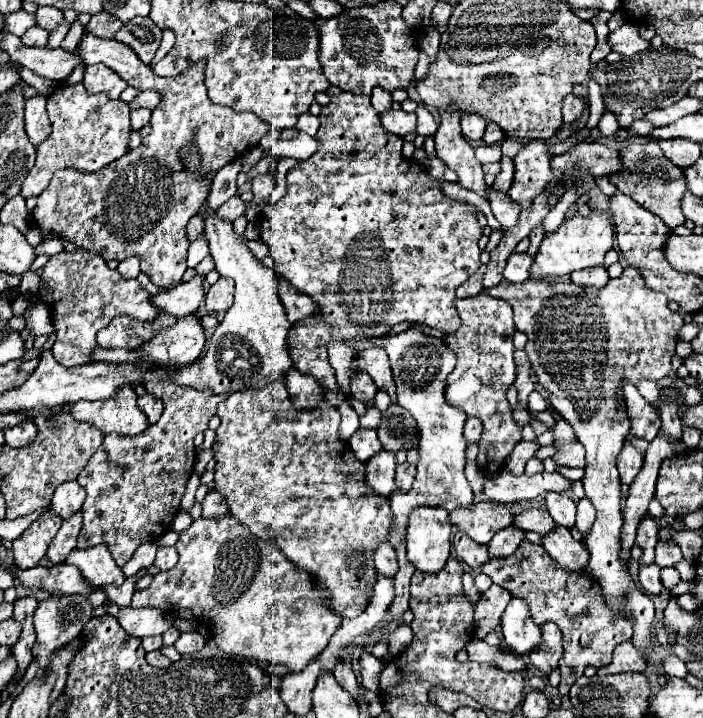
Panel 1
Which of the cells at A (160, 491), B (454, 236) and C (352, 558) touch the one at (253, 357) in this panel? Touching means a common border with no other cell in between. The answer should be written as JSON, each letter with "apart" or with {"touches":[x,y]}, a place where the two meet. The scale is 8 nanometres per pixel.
{"A":{"touches":[197,388]},"B":{"touches":[288,346]},"C":{"touches":[256,388]}}

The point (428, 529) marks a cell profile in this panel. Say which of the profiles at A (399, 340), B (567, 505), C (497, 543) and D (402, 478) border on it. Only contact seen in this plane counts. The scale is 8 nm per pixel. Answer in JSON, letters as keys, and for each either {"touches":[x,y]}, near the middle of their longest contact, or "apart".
{"A":{"touches":[420,507]},"B":"apart","C":"apart","D":"apart"}

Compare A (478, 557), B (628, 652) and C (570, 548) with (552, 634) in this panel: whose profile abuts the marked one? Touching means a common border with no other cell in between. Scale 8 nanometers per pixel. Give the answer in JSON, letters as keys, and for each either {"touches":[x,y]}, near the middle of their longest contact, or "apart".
{"A":"apart","B":"apart","C":"apart"}

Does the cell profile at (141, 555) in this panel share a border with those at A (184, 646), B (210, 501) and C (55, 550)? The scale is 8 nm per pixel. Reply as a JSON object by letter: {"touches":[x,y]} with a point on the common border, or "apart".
{"A":"apart","B":"apart","C":"apart"}

